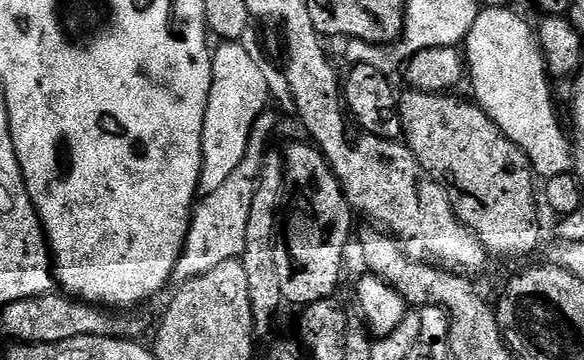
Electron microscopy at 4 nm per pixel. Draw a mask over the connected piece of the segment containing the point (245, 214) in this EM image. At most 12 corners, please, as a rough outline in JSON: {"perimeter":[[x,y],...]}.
{"perimeter":[[277,117],[255,121],[247,153],[194,205],[176,281],[242,257],[249,206]]}

